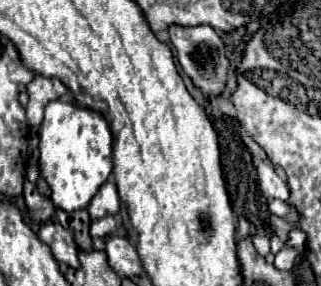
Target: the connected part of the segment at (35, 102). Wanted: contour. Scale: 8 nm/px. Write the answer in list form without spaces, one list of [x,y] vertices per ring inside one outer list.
[[[37,74],[27,84],[27,94],[29,101],[25,107],[26,121],[32,131],[38,132],[41,122],[43,122],[43,108],[47,106],[47,102],[57,100],[63,94],[67,94],[67,88],[57,78],[45,78],[45,76]]]

